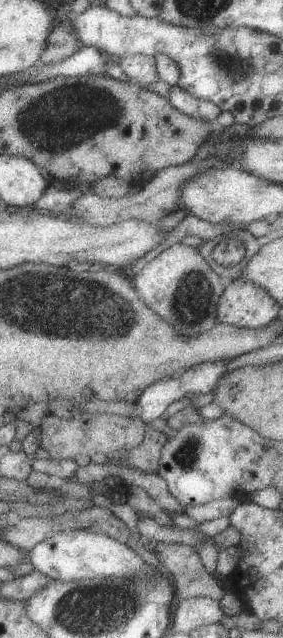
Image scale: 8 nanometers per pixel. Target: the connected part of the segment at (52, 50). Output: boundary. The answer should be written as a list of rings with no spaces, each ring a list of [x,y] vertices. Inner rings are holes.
[[[62,20],[54,28],[54,33],[50,35],[48,49],[41,57],[41,62],[45,64],[60,63],[60,61],[68,59],[83,47],[84,43],[76,37],[76,33],[72,29],[72,23]]]

